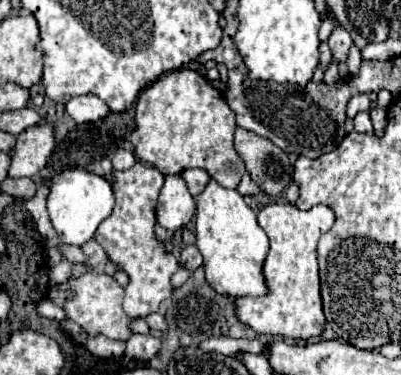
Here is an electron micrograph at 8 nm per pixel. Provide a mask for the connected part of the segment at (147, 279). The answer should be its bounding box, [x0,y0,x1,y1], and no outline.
[95,162,179,318]

